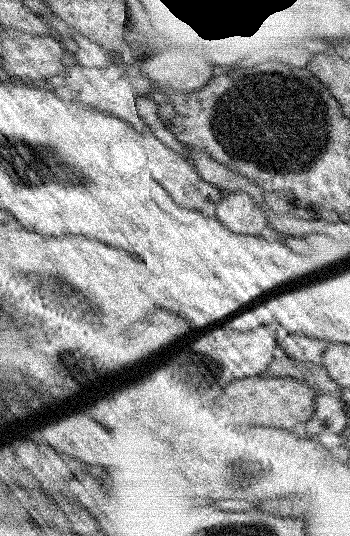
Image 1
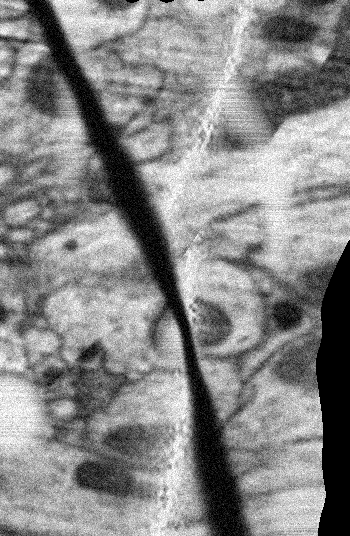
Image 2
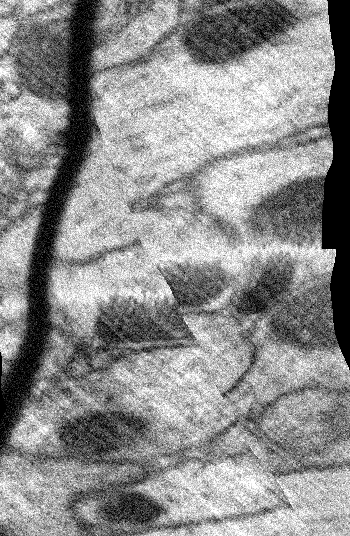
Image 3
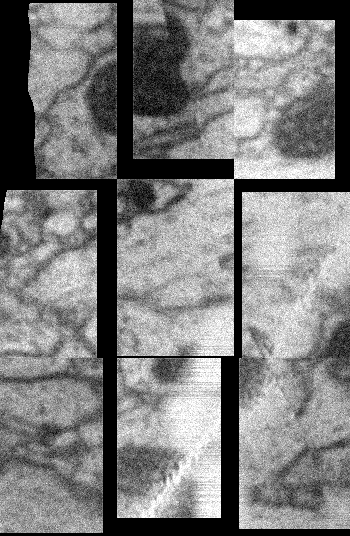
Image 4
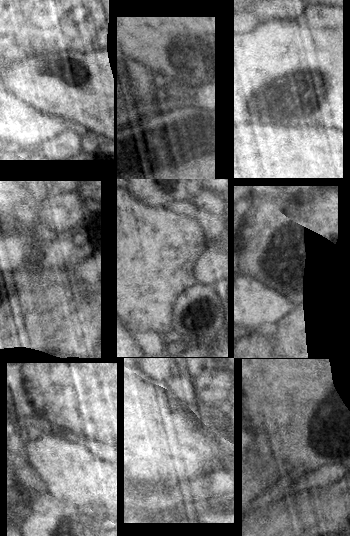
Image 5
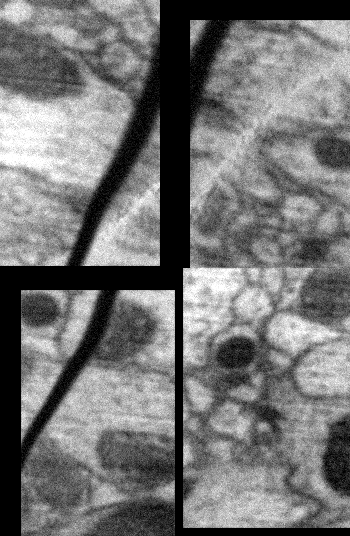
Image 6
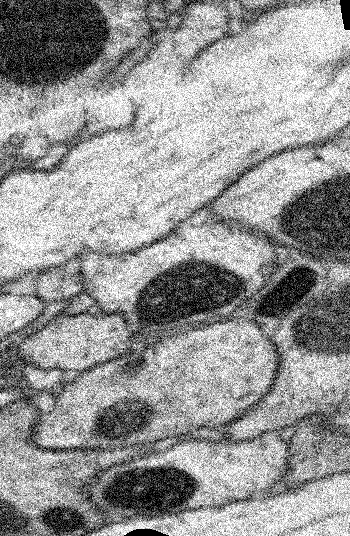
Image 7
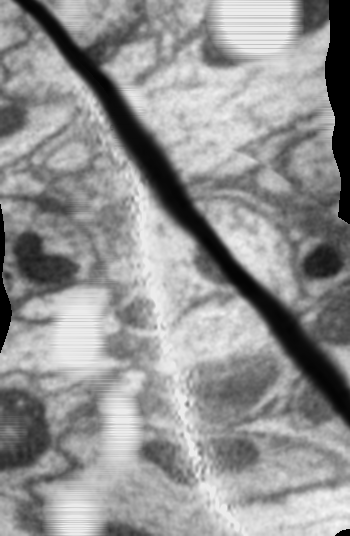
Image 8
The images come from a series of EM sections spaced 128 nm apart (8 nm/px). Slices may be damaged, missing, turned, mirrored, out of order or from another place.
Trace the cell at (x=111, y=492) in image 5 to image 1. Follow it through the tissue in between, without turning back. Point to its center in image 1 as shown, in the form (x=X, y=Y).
(x=112, y=91)

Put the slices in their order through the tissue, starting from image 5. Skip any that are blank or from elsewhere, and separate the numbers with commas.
5, 6, 8, 2, 4, 3, 7, 1

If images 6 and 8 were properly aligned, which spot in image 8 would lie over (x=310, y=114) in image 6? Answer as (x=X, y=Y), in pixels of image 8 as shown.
(x=46, y=70)

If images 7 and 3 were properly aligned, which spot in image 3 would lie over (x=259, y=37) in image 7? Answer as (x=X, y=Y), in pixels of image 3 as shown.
(x=228, y=24)

